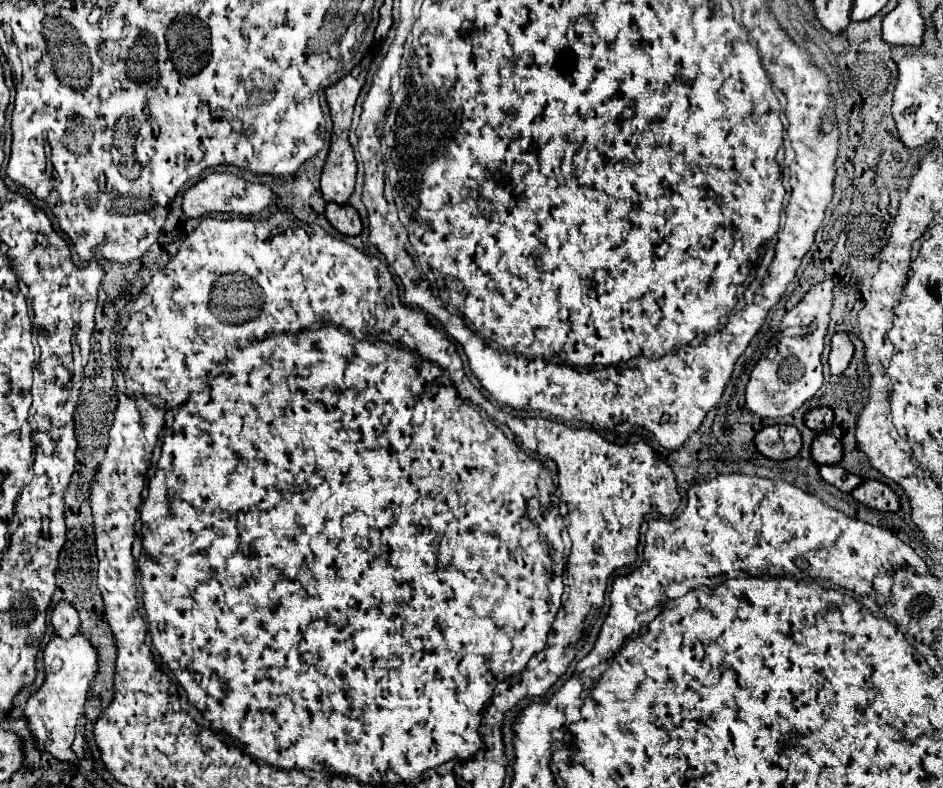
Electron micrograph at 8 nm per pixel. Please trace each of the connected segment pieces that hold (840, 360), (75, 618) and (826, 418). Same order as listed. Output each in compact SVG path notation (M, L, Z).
M835 333L831 339L831 355L829 355L829 367L831 375L839 375L847 369L851 363L851 357L855 353L855 345L851 343L847 333Z
M59 601L51 611L51 623L59 637L73 637L79 629L79 611L69 601Z
M817 407L805 415L805 425L813 431L829 431L833 425L833 409L831 407Z

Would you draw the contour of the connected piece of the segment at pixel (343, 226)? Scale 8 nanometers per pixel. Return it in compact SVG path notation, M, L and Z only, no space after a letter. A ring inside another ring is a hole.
M329 203L325 215L327 215L327 221L343 235L359 235L363 229L359 213L351 205Z

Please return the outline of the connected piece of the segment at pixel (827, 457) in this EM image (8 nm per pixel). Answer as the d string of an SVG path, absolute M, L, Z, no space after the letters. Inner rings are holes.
M819 433L811 445L811 455L819 465L835 465L843 457L843 445L829 433Z

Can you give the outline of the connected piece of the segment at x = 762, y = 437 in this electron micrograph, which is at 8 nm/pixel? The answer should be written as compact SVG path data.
M769 425L757 433L755 445L767 459L783 461L801 451L803 439L795 425Z

